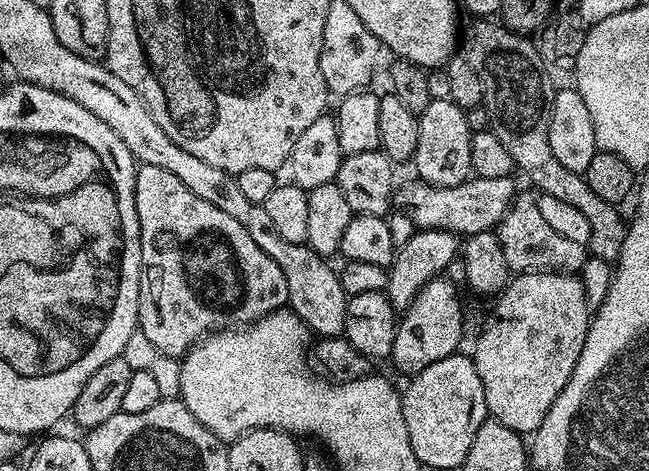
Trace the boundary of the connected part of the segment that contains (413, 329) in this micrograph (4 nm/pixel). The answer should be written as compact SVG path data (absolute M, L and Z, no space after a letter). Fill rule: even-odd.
M445 278L426 282L414 298L414 302L403 311L396 329L394 346L390 357L400 372L415 374L426 370L434 362L447 356L457 355L460 339L464 336L464 308L456 288Z

